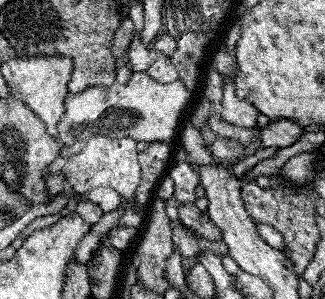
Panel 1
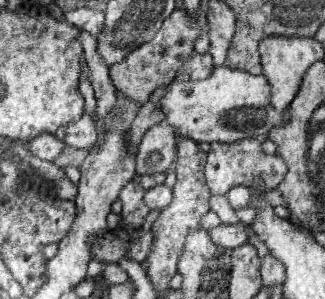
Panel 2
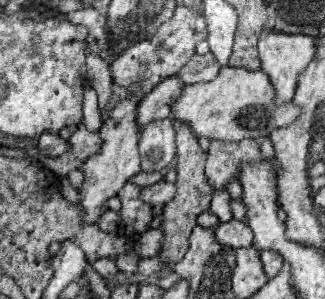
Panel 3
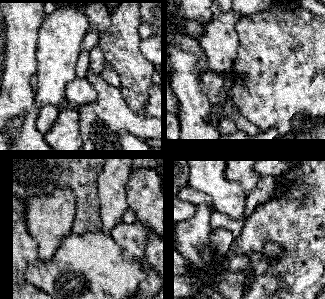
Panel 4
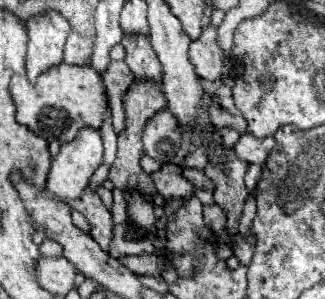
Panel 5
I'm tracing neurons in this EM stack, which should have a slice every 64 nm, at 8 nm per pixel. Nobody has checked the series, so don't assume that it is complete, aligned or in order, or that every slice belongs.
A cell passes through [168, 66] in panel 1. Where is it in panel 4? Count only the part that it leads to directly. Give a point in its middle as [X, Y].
[133, 238]

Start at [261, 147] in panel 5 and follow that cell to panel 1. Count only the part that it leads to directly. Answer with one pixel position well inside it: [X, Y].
[281, 134]

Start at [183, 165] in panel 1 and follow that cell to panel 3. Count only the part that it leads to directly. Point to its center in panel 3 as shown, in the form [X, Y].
[135, 215]

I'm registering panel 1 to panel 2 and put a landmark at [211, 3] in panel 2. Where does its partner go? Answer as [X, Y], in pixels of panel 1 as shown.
[131, 25]

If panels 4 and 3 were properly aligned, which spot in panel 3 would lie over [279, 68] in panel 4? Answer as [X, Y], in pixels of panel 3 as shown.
[44, 72]

